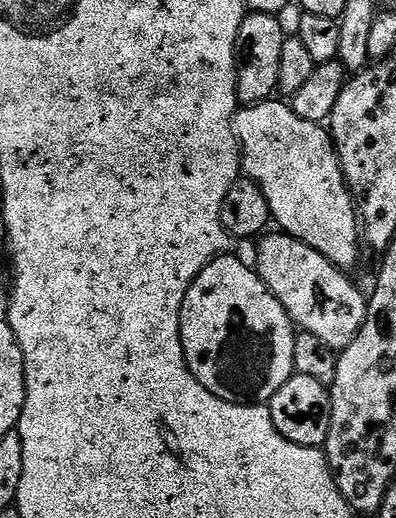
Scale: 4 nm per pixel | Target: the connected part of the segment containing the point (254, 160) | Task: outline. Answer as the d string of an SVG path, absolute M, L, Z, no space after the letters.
M268 100L247 104L233 119L235 133L239 136L241 170L244 175L258 184L269 200L269 212L274 225L294 238L300 238L317 252L321 252L340 270L350 271L350 266L359 262L361 250L361 219L355 209L355 199L343 181L343 169L335 153L335 143L330 133L320 123L301 120L283 100Z

